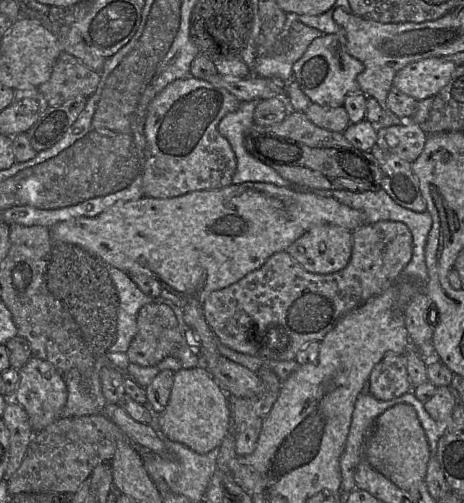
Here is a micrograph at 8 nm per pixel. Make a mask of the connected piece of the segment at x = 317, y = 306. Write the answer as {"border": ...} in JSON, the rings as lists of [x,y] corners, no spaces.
{"border":[[[379,221],[362,225],[352,234],[350,261],[346,267],[335,273],[309,273],[283,251],[272,255],[262,267],[235,284],[210,293],[201,306],[204,318],[215,337],[223,345],[242,354],[280,362],[295,360],[297,353],[306,344],[320,342],[344,315],[402,279],[402,272],[413,255],[413,238],[406,224]]]}

